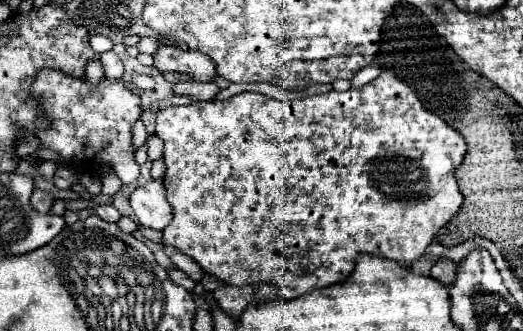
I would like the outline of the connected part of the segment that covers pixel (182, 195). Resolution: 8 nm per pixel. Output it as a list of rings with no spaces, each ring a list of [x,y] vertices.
[[[384,70],[376,80],[362,88],[350,88],[348,92],[328,92],[320,96],[308,96],[302,100],[280,102],[256,92],[240,92],[228,100],[194,102],[188,106],[170,106],[156,114],[156,134],[164,140],[164,188],[166,198],[174,210],[172,222],[162,230],[164,244],[196,260],[206,274],[220,278],[230,286],[246,284],[274,284],[280,290],[294,290],[284,294],[284,300],[300,298],[316,288],[326,288],[344,282],[356,266],[358,254],[372,254],[394,260],[406,268],[416,262],[428,244],[434,240],[438,230],[456,216],[462,206],[462,194],[456,186],[454,170],[466,156],[466,142],[460,132],[452,130],[442,118],[428,112],[416,92],[402,82],[394,72]]]

